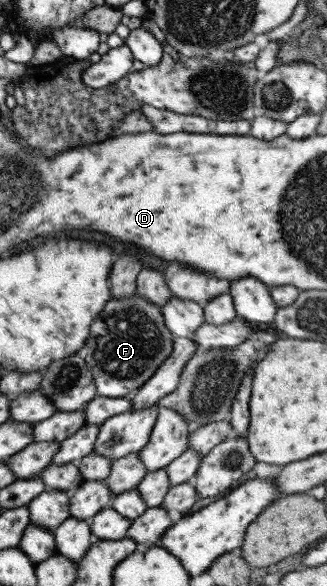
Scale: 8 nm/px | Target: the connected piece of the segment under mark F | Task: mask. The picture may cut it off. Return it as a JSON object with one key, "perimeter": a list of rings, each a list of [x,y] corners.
{"perimeter":[[[135,293],[135,298],[109,300],[99,313],[101,320],[91,322],[89,340],[81,352],[91,373],[96,394],[104,398],[122,398],[130,390],[138,389],[169,356],[172,334],[167,330],[156,306]]]}

